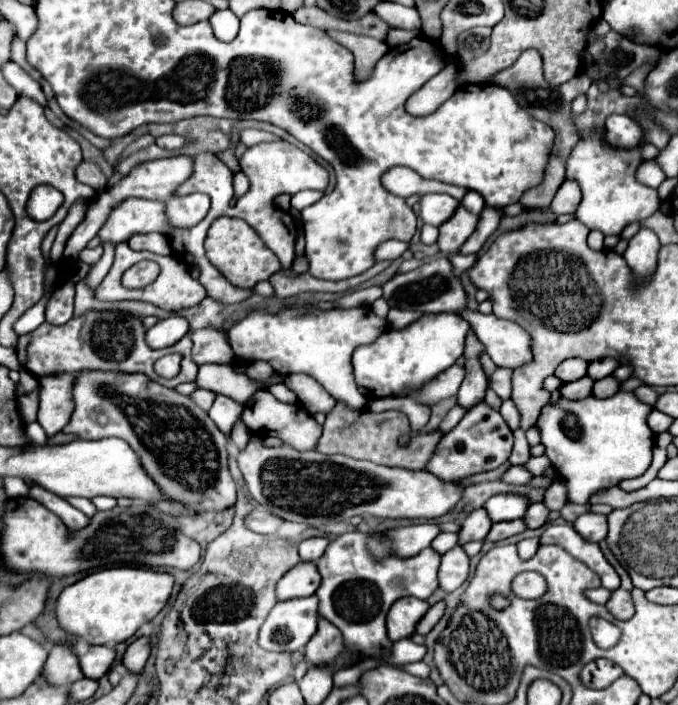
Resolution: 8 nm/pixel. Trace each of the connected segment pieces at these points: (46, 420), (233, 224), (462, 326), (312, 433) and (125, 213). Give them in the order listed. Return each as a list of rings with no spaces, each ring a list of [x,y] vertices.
[[[70,374],[40,378],[42,394],[40,394],[38,424],[44,428],[48,438],[60,432],[70,420],[70,414],[74,410],[74,402],[70,394],[72,382],[74,382],[74,376]]]
[[[218,218],[210,230],[210,240],[218,240],[218,246],[226,246],[226,278],[234,286],[240,288],[254,288],[258,282],[268,280],[274,272],[280,272],[280,262],[272,250],[264,246],[260,236],[238,218]]]
[[[424,314],[402,330],[386,330],[374,346],[358,348],[352,358],[358,390],[370,400],[408,396],[420,390],[420,386],[436,378],[462,356],[468,330],[470,326],[458,314]]]
[[[256,390],[256,394],[246,404],[246,412],[242,412],[242,418],[244,418],[246,426],[250,428],[250,432],[262,434],[262,436],[274,434],[284,444],[290,444],[296,450],[312,450],[322,434],[322,426],[316,424],[314,416],[308,414],[300,404],[280,402],[268,390]]]
[[[126,198],[110,212],[98,236],[102,240],[112,240],[114,244],[120,244],[126,242],[132,234],[140,232],[160,232],[168,236],[168,224],[162,202]]]

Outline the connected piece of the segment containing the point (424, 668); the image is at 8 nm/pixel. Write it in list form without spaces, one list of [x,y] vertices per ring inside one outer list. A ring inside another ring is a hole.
[[[414,662],[414,664],[406,664],[406,666],[400,666],[402,670],[408,670],[410,674],[414,676],[422,676],[422,678],[428,678],[430,676],[430,666],[426,662]]]

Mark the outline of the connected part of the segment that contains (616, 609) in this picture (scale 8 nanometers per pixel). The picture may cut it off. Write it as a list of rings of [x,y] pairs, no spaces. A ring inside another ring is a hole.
[[[618,588],[612,592],[610,600],[606,602],[608,612],[618,618],[618,620],[628,620],[634,616],[634,604],[632,604],[632,596],[630,592],[626,592],[624,588]]]

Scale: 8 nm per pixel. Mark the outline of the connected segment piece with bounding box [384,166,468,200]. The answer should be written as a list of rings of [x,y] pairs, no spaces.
[[[392,168],[384,174],[384,186],[390,192],[396,192],[402,198],[408,198],[412,194],[428,194],[428,192],[444,192],[454,196],[456,200],[462,200],[464,194],[468,192],[462,186],[454,184],[444,184],[444,182],[434,182],[434,180],[424,180],[420,178],[414,170],[408,168]]]

